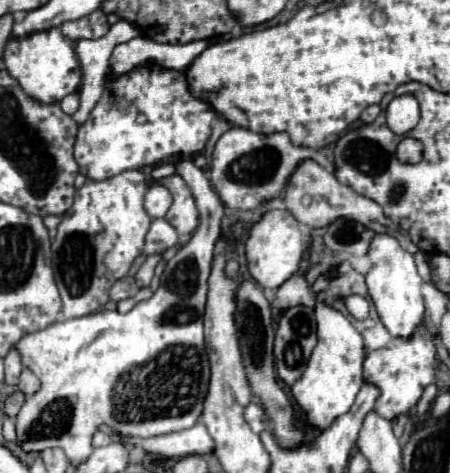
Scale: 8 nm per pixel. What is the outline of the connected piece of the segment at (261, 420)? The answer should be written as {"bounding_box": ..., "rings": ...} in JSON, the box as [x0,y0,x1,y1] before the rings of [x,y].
{"bounding_box":[245,404,269,434],"rings":[[[249,404],[245,410],[245,418],[247,418],[247,424],[253,428],[253,432],[257,432],[257,434],[261,434],[263,430],[269,428],[269,418],[267,418],[263,406],[259,406],[259,404]]]}

